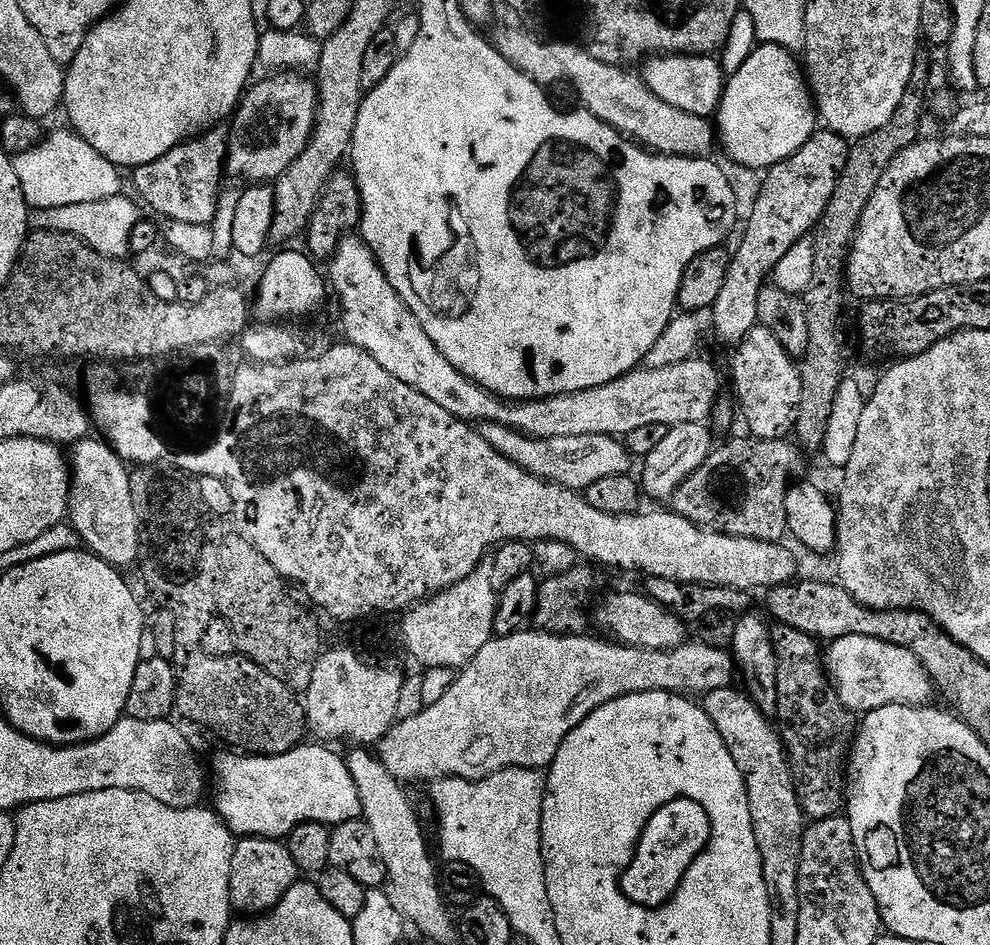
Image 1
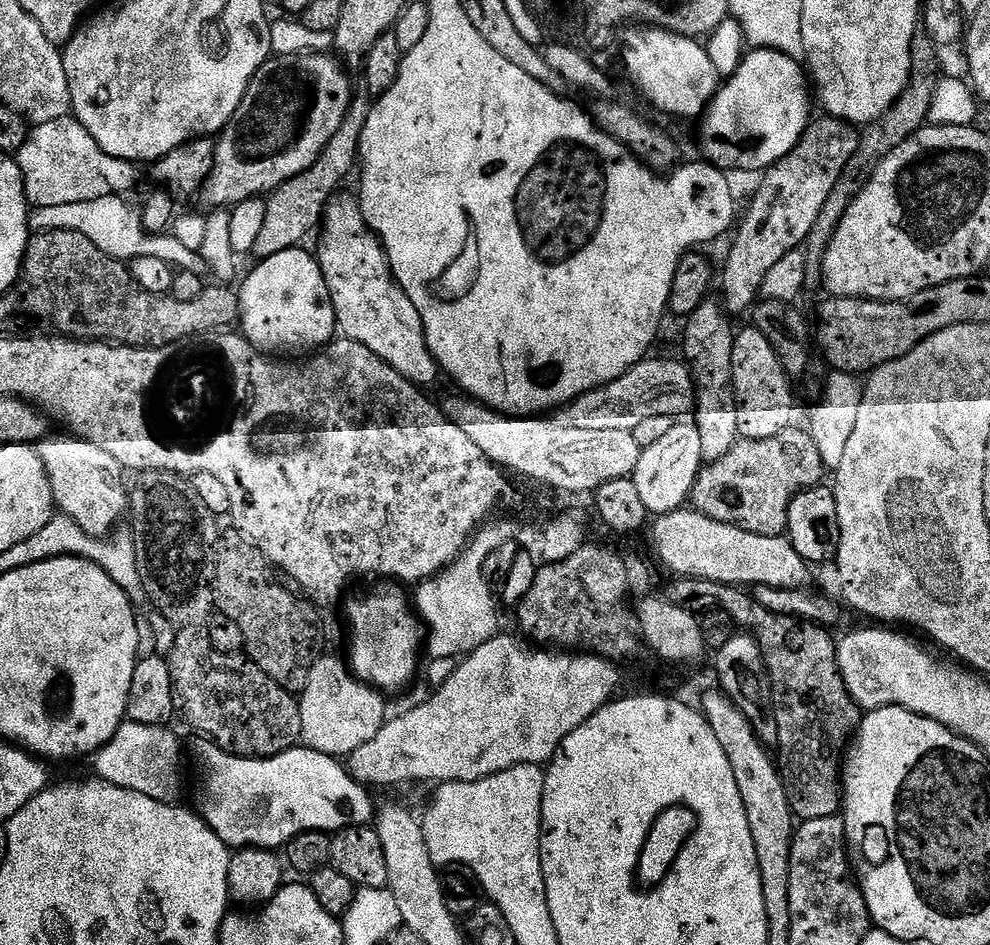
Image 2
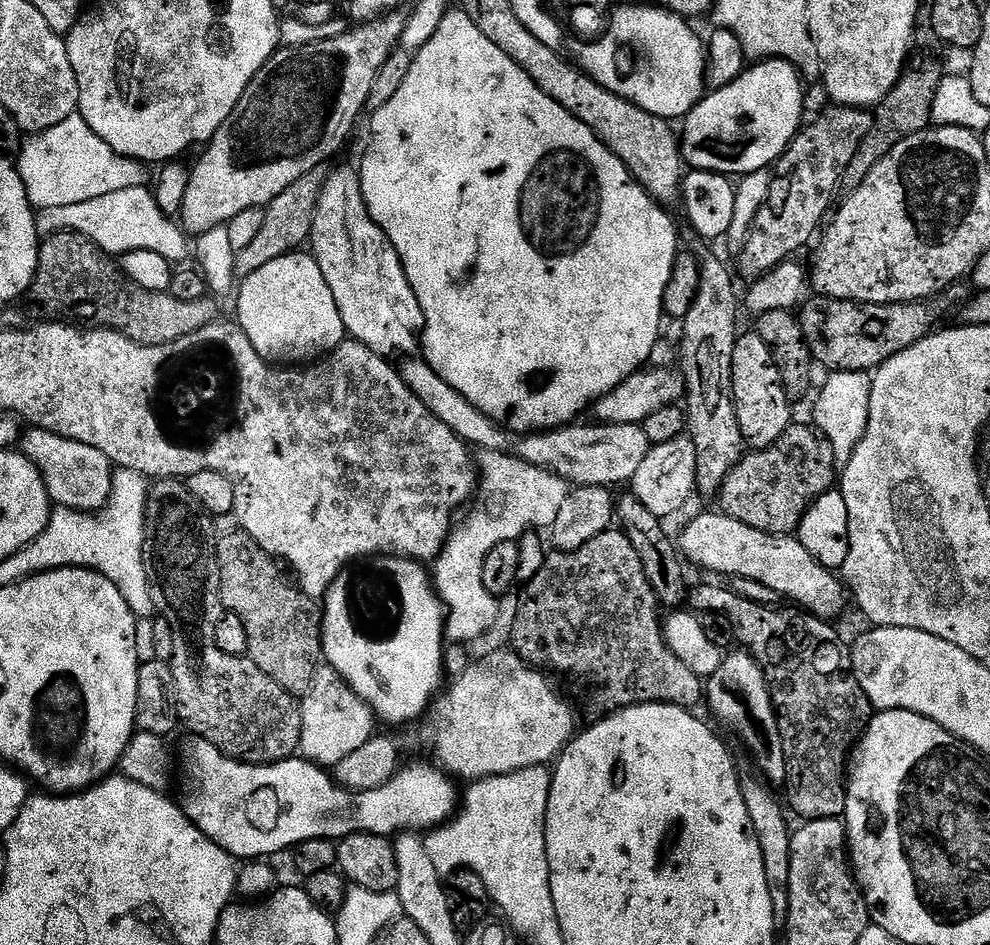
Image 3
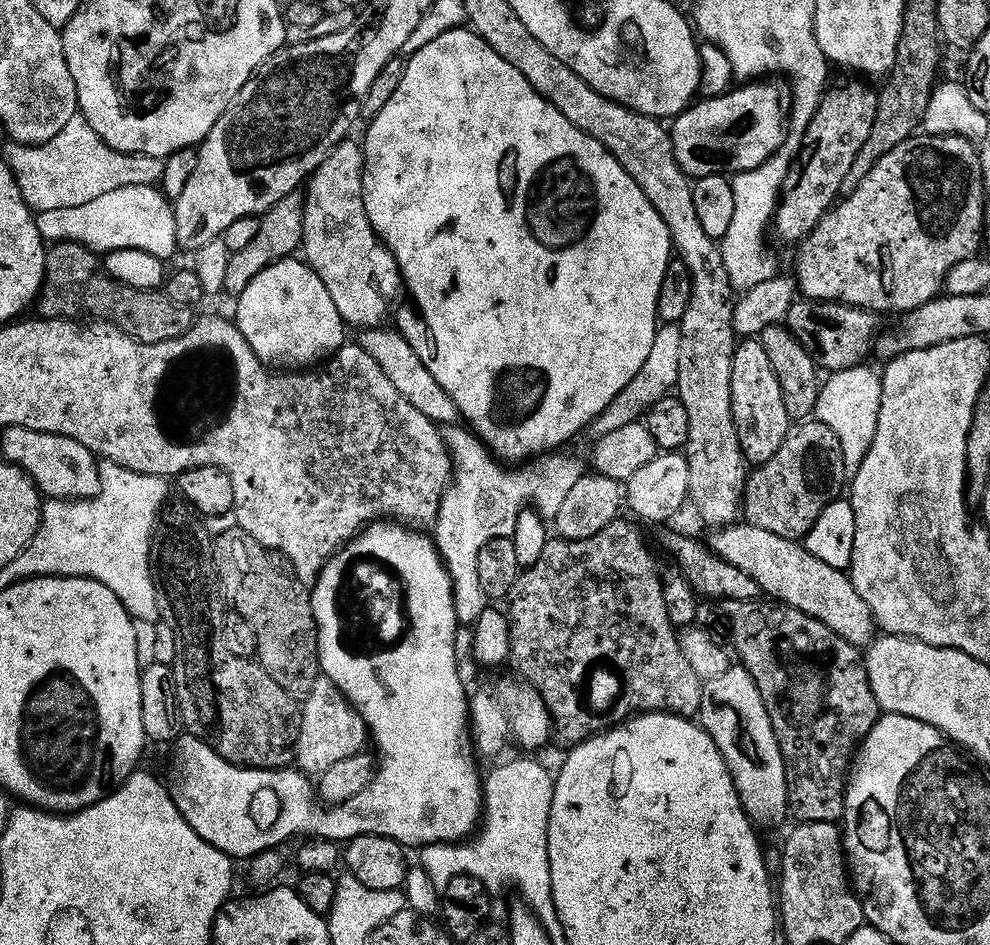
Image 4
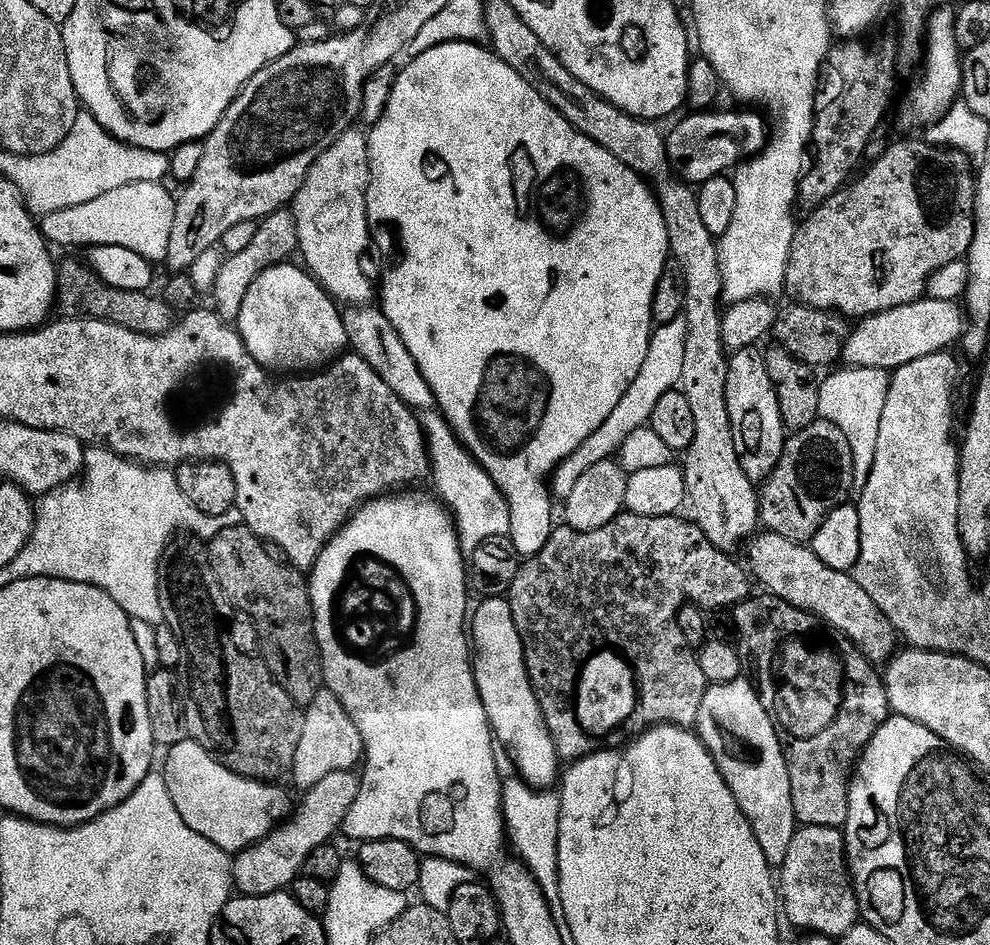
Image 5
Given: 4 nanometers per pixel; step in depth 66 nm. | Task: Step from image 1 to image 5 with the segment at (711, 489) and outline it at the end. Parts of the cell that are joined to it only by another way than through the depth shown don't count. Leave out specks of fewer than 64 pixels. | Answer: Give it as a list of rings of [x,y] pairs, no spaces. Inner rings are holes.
[[[815,420],[802,431],[787,437],[778,466],[763,481],[759,493],[760,523],[773,536],[807,545],[814,534],[818,534],[828,515],[849,503],[851,496],[848,495],[856,487],[854,454],[850,442],[846,442],[846,434],[828,420]]]

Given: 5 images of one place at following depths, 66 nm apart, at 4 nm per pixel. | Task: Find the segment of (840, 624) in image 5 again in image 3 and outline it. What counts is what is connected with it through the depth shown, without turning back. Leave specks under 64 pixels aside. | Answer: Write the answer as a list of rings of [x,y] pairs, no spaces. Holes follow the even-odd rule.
[[[719,510],[694,517],[685,526],[680,540],[678,538],[678,548],[689,565],[701,564],[706,571],[717,572],[727,578],[762,582],[762,586],[770,586],[770,590],[777,592],[785,601],[793,600],[788,602],[797,609],[818,616],[821,620],[835,621],[835,616],[842,615],[844,607],[850,604],[843,579],[833,569],[819,564],[814,554],[810,554],[810,550],[806,550],[795,535],[766,534]]]

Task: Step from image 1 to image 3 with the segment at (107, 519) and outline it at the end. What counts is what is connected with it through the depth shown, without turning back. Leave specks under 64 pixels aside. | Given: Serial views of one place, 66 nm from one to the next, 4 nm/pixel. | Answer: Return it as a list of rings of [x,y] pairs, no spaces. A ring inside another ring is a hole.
[[[29,427],[21,435],[18,448],[42,474],[53,505],[93,514],[108,507],[108,500],[112,497],[114,465],[102,450],[94,450],[94,446],[34,427]]]

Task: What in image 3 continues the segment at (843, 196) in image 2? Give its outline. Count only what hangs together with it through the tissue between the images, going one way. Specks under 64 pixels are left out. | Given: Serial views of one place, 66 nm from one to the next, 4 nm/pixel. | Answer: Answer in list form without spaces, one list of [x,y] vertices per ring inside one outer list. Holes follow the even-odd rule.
[[[921,15],[916,25],[914,47],[904,73],[900,75],[900,81],[894,86],[894,90],[890,90],[884,101],[876,105],[870,134],[866,134],[866,142],[858,146],[858,154],[854,154],[850,166],[846,166],[842,174],[840,188],[845,193],[858,190],[858,186],[866,182],[866,174],[870,174],[870,170],[874,170],[874,166],[878,166],[878,162],[882,162],[882,158],[886,158],[886,154],[890,154],[890,150],[898,146],[898,142],[906,142],[906,138],[924,131],[932,124],[934,98],[946,74],[946,68],[940,61],[940,50],[942,43],[932,29],[930,16]]]

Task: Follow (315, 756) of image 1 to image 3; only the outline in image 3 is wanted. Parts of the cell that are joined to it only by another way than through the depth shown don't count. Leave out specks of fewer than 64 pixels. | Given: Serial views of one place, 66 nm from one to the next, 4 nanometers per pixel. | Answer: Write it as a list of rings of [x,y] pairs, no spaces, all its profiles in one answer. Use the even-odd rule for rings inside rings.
[[[192,736],[184,744],[180,756],[178,752],[178,784],[180,780],[180,796],[178,795],[178,803],[180,809],[184,811],[190,818],[190,822],[194,822],[194,826],[198,826],[198,830],[202,830],[202,834],[206,834],[206,838],[210,838],[210,842],[214,842],[218,846],[222,846],[222,850],[226,850],[232,857],[240,862],[256,862],[261,858],[272,858],[268,856],[276,856],[279,852],[295,849],[297,845],[306,843],[307,840],[324,839],[333,842],[339,842],[350,834],[358,834],[359,832],[369,832],[375,836],[395,837],[399,833],[407,833],[411,830],[413,833],[423,833],[425,830],[431,830],[440,827],[442,824],[448,823],[458,811],[458,792],[456,796],[456,788],[453,777],[439,767],[428,764],[408,764],[397,771],[392,777],[389,784],[384,784],[381,788],[375,788],[369,792],[353,792],[351,790],[341,790],[331,773],[327,769],[323,769],[320,765],[312,764],[308,760],[295,756],[289,760],[283,760],[276,764],[244,764],[241,760],[231,760],[228,756],[223,756],[210,742],[206,742],[200,736]]]

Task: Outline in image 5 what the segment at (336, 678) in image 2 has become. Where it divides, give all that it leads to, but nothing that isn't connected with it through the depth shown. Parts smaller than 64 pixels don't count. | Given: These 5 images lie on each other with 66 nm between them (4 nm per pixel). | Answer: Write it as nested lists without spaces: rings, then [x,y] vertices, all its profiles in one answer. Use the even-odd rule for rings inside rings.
[[[321,690],[306,706],[302,739],[298,742],[298,754],[294,754],[290,780],[301,790],[307,790],[318,786],[318,782],[330,774],[353,771],[364,759],[362,734],[358,734],[354,718],[346,714],[342,702],[338,702],[333,692]]]

